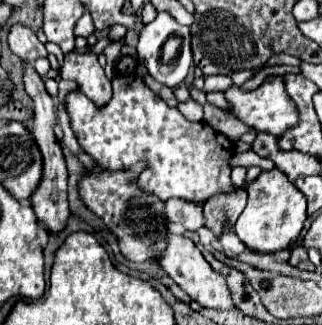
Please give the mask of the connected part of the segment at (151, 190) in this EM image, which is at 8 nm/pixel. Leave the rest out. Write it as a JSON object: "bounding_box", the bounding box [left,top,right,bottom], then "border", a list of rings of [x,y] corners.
{"bounding_box":[64,62,236,204],"border":[[[138,62],[132,74],[120,72],[116,66],[112,68],[112,74],[114,94],[106,106],[98,108],[80,88],[74,88],[64,98],[76,140],[100,168],[120,172],[130,170],[136,162],[144,160],[148,166],[140,172],[138,188],[160,200],[182,198],[204,204],[208,198],[236,188],[230,178],[234,142],[208,124],[188,122],[178,108],[172,108],[158,98],[144,82],[148,72],[142,62]]]}

